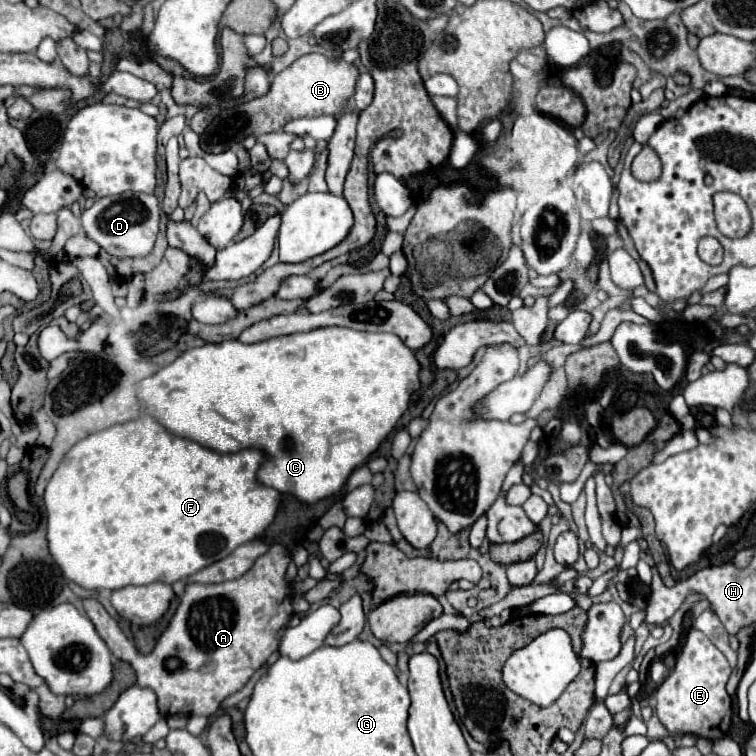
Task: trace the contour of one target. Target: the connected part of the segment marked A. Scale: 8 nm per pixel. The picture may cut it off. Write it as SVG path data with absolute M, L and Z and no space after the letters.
M272 545L240 579L214 585L186 583L172 623L158 639L156 649L148 655L138 653L98 599L84 599L84 609L114 657L128 661L136 671L138 685L156 693L158 709L164 717L176 713L210 717L218 711L220 703L240 691L256 669L278 649L284 625L292 615L292 591L284 579L286 567L286 549Z

